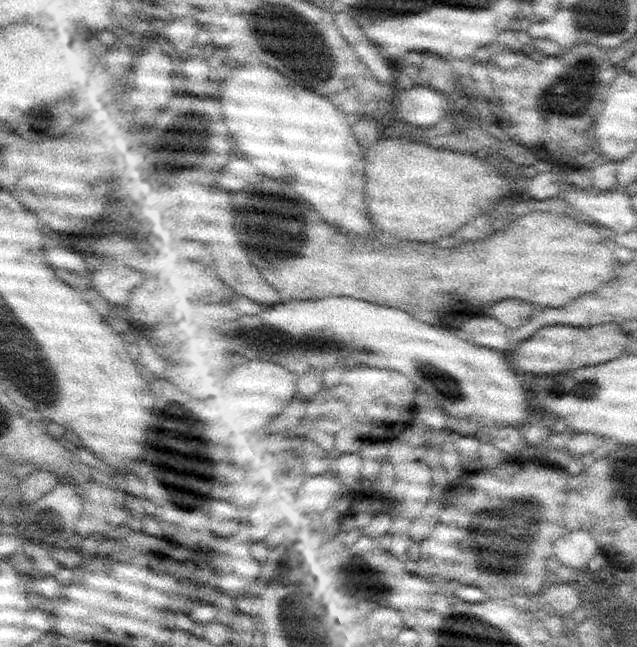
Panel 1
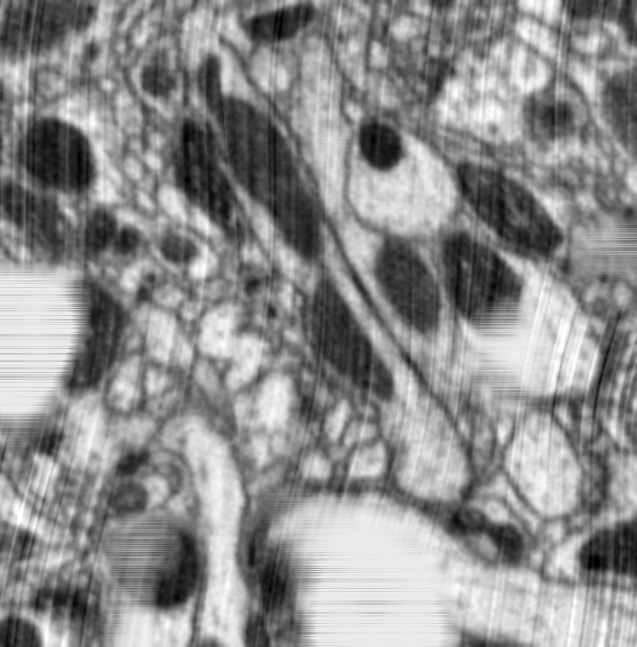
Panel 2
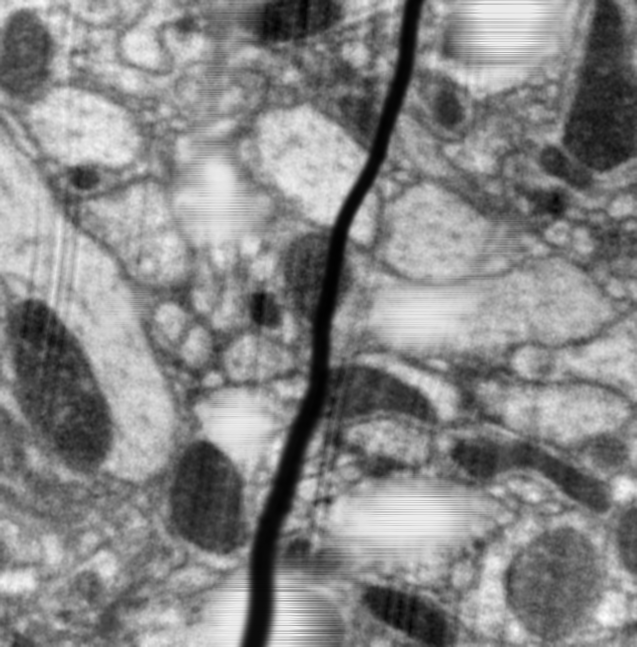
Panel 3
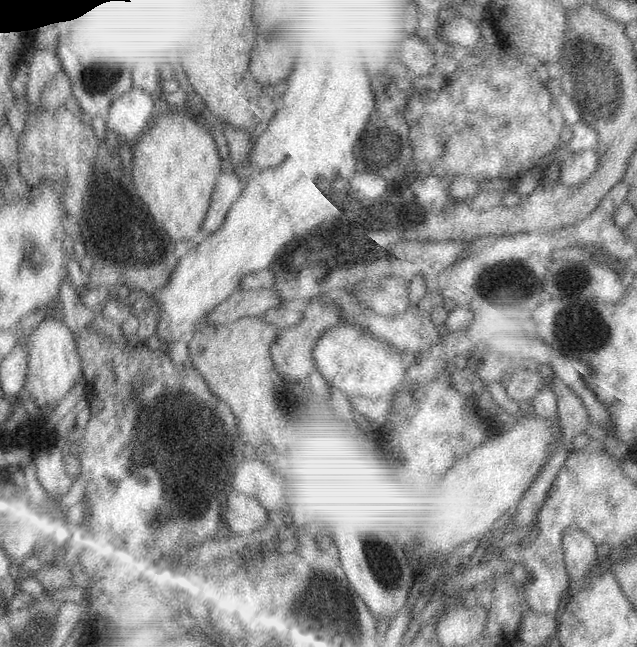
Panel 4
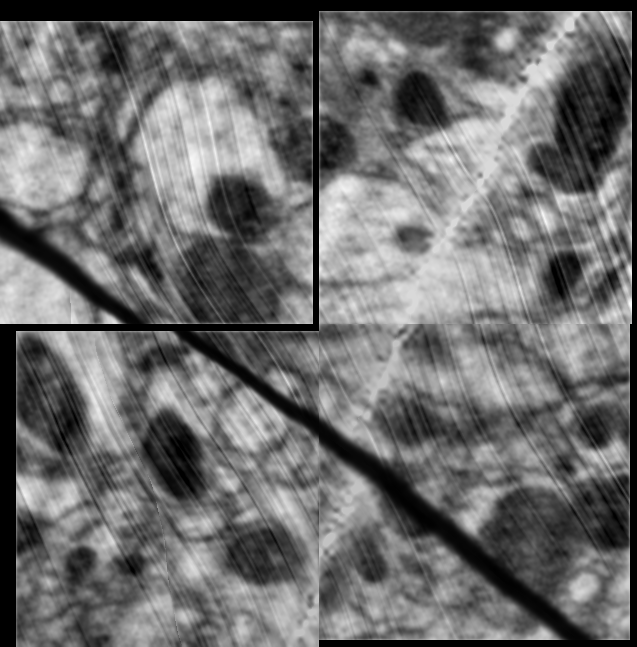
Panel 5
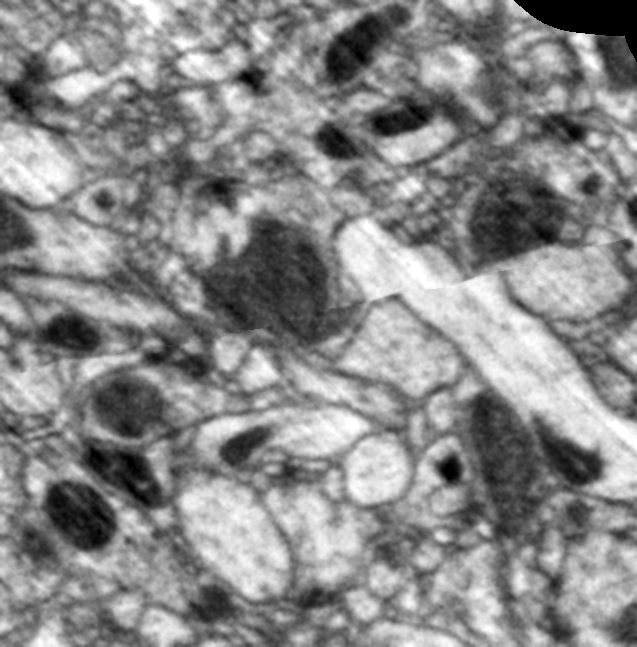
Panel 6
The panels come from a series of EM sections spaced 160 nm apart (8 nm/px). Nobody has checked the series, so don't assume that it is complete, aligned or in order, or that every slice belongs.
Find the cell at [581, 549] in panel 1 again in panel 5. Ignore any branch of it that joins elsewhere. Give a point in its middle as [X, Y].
[587, 587]

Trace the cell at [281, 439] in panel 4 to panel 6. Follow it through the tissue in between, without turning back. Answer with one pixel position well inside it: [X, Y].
[395, 347]

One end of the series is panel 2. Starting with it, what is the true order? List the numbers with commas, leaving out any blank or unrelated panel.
2, 5, 3, 1, 6, 4

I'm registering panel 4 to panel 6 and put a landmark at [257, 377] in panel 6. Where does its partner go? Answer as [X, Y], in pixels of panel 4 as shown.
[285, 498]

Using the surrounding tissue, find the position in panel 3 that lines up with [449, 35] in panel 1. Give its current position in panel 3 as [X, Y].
[477, 96]

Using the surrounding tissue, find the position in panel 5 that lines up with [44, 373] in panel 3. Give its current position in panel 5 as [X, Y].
[38, 394]

